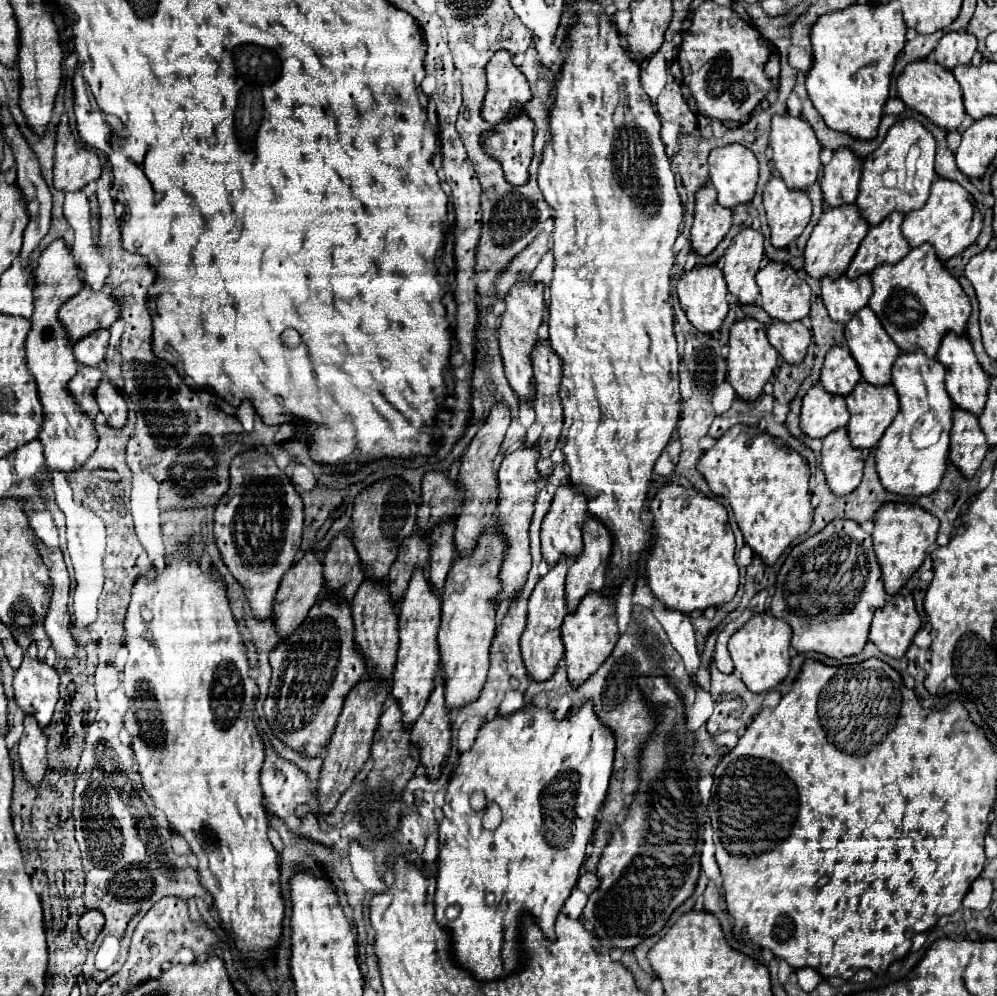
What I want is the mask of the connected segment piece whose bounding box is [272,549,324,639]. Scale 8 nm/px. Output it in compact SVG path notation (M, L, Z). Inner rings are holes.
M308 549L308 551L304 551L302 559L298 563L294 563L290 571L286 571L286 577L282 577L280 589L276 593L276 603L274 603L272 617L276 621L280 639L290 637L290 633L294 633L294 629L304 621L310 607L318 601L318 595L322 593L322 589L324 589L324 565L322 565L318 553Z

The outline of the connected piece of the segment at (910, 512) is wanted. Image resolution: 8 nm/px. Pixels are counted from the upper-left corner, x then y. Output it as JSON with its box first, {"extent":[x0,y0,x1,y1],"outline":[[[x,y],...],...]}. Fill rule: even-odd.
{"extent":[874,503,938,593],"outline":[[[886,503],[878,507],[878,513],[874,513],[874,553],[878,557],[884,587],[888,593],[898,593],[898,589],[912,577],[912,573],[922,565],[928,547],[936,541],[938,535],[938,519],[928,513],[922,507],[916,505],[896,505]]]}

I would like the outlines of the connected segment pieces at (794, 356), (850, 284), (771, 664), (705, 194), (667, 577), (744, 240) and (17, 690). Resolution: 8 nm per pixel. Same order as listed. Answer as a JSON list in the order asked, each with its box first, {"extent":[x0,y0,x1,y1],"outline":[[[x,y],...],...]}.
[{"extent":[766,321,812,365],"outline":[[[772,321],[766,333],[768,333],[768,341],[790,365],[796,365],[804,359],[812,339],[810,331],[802,325],[802,321],[792,321],[790,325],[786,325],[784,321]]]},{"extent":[820,275,872,323],"outline":[[[840,275],[836,279],[822,277],[820,279],[820,295],[828,315],[838,323],[848,323],[850,317],[868,305],[872,293],[870,275],[860,275],[858,279],[848,279]]]},{"extent":[728,613,792,693],"outline":[[[760,613],[760,615],[750,617],[750,621],[730,637],[728,651],[734,661],[734,669],[740,673],[742,681],[746,683],[746,687],[750,691],[754,691],[754,693],[768,691],[768,689],[776,687],[788,675],[790,639],[792,639],[790,625],[782,619],[776,619],[770,613]]]},{"extent":[690,183,732,255],"outline":[[[706,183],[696,193],[696,209],[694,209],[694,223],[690,231],[692,249],[698,255],[708,255],[712,249],[722,241],[732,225],[732,211],[722,209],[716,201],[716,189]]]},{"extent":[646,483,740,613],"outline":[[[666,483],[658,489],[656,497],[650,503],[650,511],[654,513],[652,523],[652,545],[646,561],[646,579],[656,599],[664,603],[668,609],[676,609],[682,613],[692,613],[696,609],[704,611],[706,607],[720,607],[738,591],[740,575],[734,559],[734,533],[728,523],[726,507],[720,505],[714,497],[708,497],[692,487],[682,487],[674,483]]]},{"extent":[724,229,764,303],"outline":[[[742,229],[730,243],[724,255],[724,277],[728,291],[738,297],[740,303],[754,303],[758,297],[758,285],[754,275],[760,269],[764,257],[764,235],[760,229]]]},{"extent":[14,645,58,727],"outline":[[[30,645],[14,675],[14,697],[24,713],[36,717],[40,727],[46,727],[52,719],[58,701],[58,683],[56,669],[40,661],[36,645]]]}]

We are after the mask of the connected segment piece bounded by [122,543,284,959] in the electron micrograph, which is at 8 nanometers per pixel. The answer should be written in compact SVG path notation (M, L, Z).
M180 543L162 569L138 577L126 615L130 619L142 617L144 627L148 625L146 619L154 619L152 629L162 621L162 635L150 635L150 657L130 657L122 683L132 705L132 713L126 715L126 727L132 733L134 751L162 751L138 753L142 785L198 857L200 883L214 897L218 917L236 941L236 947L248 959L262 959L262 951L276 949L280 941L284 901L280 895L278 853L266 835L268 821L260 787L264 743L254 725L258 685L250 677L246 645L226 597L226 583L220 573L208 573L200 567L200 561L190 551L190 543Z

